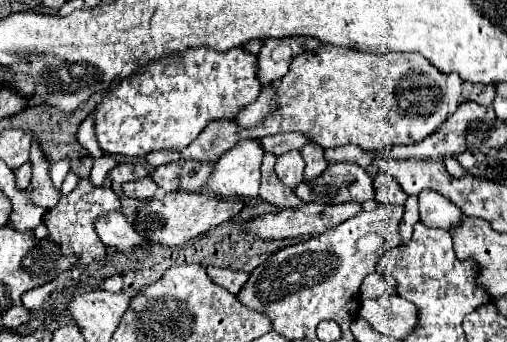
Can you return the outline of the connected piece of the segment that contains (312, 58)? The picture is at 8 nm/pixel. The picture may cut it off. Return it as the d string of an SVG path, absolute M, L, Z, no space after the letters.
M322 45L318 53L302 53L292 61L290 71L280 79L278 95L280 107L276 115L260 123L260 127L236 131L232 121L212 121L198 139L180 151L180 159L212 163L240 135L266 137L282 131L300 131L324 149L352 143L366 151L386 151L392 145L410 145L424 139L448 115L446 75L432 67L420 53L374 55L348 47Z

